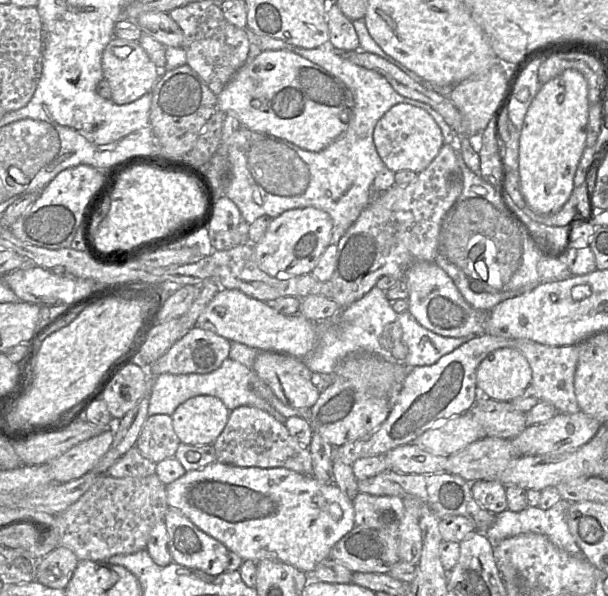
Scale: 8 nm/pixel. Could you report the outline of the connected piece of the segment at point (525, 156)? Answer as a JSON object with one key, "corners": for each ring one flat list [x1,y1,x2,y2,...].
{"corners":[[572,69,543,84,532,100,519,136,519,177,521,197,517,200,523,212,526,208,538,215,555,214,569,199,574,185,573,179,585,149,588,123,588,89,584,76]]}

